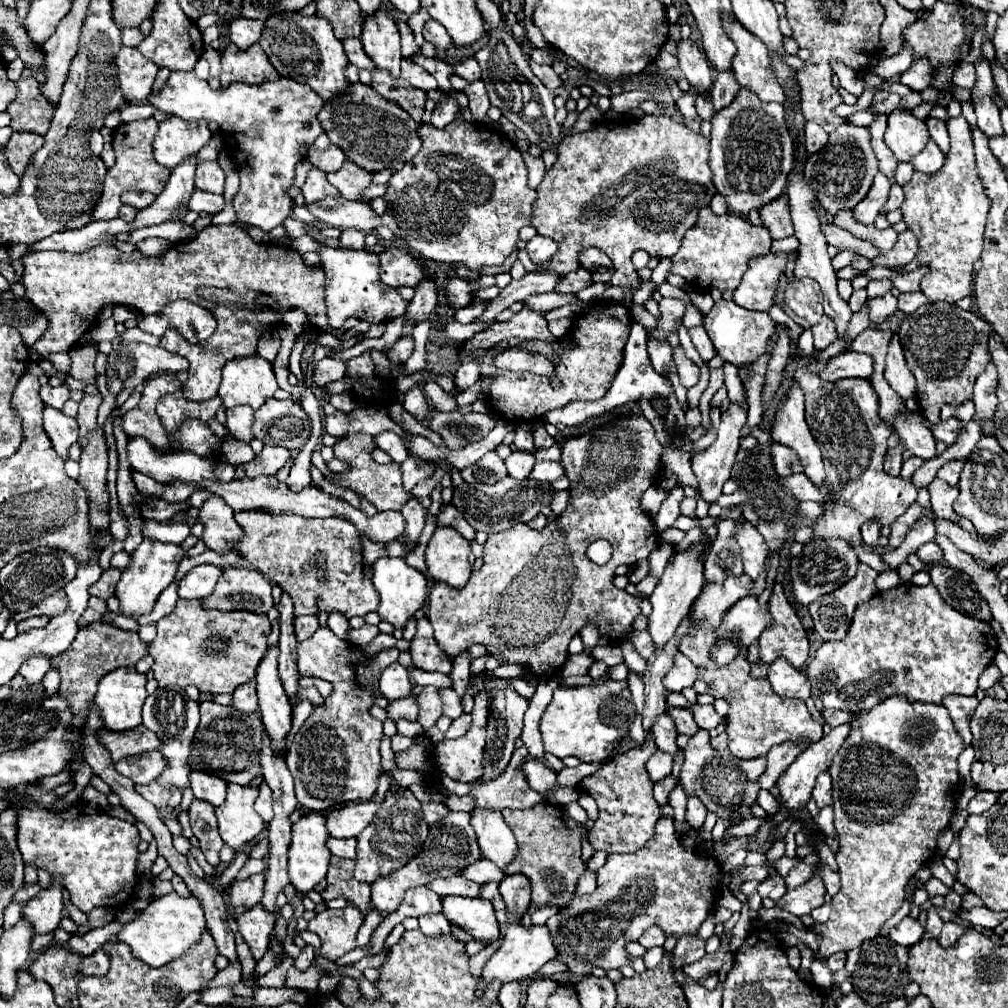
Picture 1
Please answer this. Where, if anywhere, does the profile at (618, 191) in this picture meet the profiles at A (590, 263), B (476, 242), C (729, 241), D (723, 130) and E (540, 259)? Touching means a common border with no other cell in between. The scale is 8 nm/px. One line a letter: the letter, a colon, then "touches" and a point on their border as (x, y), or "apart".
A: touches (589, 247)
B: touches (533, 206)
C: touches (688, 229)
D: touches (710, 167)
E: touches (556, 245)

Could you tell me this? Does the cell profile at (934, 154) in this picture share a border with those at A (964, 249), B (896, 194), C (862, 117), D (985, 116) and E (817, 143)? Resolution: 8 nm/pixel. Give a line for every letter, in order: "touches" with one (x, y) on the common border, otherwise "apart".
A: touches (935, 171)
B: apart
C: apart
D: apart
E: apart

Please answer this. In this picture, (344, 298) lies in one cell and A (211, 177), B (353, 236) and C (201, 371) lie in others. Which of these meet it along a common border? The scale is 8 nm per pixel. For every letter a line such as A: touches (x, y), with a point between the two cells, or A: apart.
A: apart
B: touches (350, 249)
C: touches (324, 301)

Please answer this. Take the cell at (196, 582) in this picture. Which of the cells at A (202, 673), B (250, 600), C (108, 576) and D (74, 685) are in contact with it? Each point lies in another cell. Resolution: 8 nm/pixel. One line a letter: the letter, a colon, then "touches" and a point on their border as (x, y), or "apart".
A: touches (189, 599)
B: touches (214, 586)
C: apart
D: apart

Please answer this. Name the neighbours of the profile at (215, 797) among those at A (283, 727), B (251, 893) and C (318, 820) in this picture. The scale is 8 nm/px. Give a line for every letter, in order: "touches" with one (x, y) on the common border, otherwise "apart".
A: apart
B: apart
C: apart

